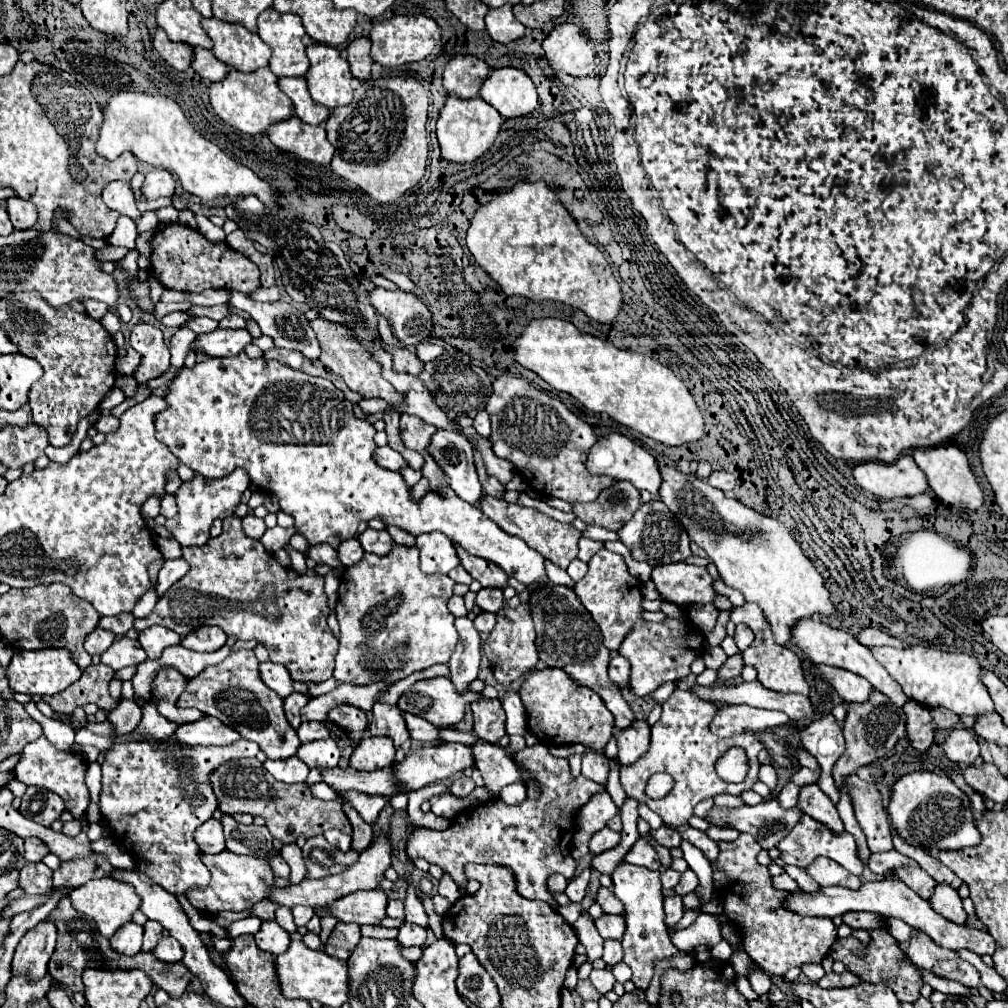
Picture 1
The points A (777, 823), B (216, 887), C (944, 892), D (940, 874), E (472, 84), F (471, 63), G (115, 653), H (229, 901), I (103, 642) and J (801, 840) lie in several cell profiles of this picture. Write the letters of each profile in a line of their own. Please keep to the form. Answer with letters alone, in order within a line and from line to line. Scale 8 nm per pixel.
A
B H
C
D
E F
G
I
J

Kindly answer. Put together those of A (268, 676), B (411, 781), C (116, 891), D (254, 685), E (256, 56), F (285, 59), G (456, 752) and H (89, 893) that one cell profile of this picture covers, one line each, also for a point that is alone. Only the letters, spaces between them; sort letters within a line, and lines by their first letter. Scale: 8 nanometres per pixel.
A
B G
C H
D
E
F

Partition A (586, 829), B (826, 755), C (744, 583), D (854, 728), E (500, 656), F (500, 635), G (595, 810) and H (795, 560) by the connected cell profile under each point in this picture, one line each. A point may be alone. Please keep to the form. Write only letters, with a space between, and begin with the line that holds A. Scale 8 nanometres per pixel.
A G
B
C H
D
E F

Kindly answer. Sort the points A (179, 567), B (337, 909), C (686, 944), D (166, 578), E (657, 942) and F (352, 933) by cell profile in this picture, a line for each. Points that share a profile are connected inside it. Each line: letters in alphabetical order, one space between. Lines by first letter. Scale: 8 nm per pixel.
A D
B
C
E
F

